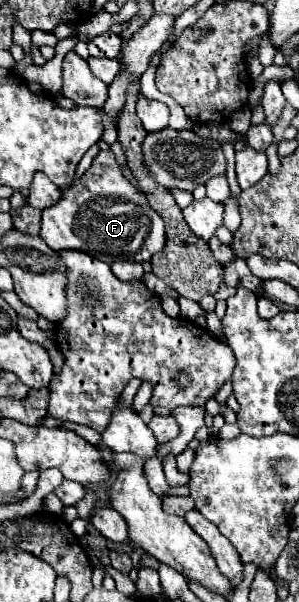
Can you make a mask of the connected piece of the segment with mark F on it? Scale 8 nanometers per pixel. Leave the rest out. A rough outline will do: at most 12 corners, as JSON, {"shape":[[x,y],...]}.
{"shape":[[99,151],[41,237],[105,263],[151,261],[163,219]]}

